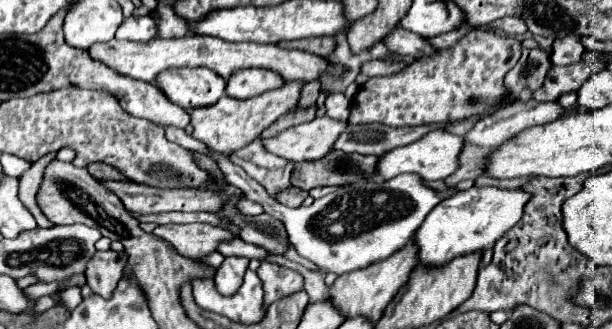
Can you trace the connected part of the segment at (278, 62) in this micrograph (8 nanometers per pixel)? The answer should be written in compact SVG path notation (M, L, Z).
M190 36L190 38L152 38L148 42L130 42L130 40L108 40L94 44L88 48L90 56L94 60L100 60L104 64L110 64L116 72L124 76L132 76L138 80L154 82L156 76L168 68L194 68L194 66L206 66L214 72L218 72L222 78L228 78L234 70L240 68L272 68L274 72L282 72L284 80L300 80L300 82L312 82L320 80L322 74L328 74L332 78L340 78L348 70L340 64L332 64L322 56L310 54L310 52L300 52L300 50L286 50L276 44L256 44L256 42L242 42L242 44L232 44L220 38L212 36Z

